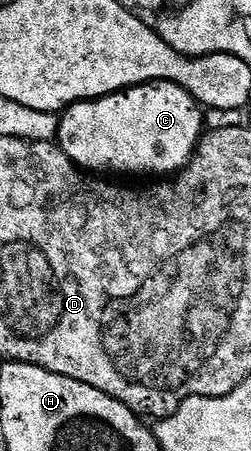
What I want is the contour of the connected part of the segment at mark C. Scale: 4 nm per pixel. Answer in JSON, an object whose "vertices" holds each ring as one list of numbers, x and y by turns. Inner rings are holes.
{"vertices":[[156,82,124,88,100,100,80,100,62,113,57,143,74,164,91,174,156,172,156,177,178,174,191,162,205,132,205,112,190,94,176,84]]}

